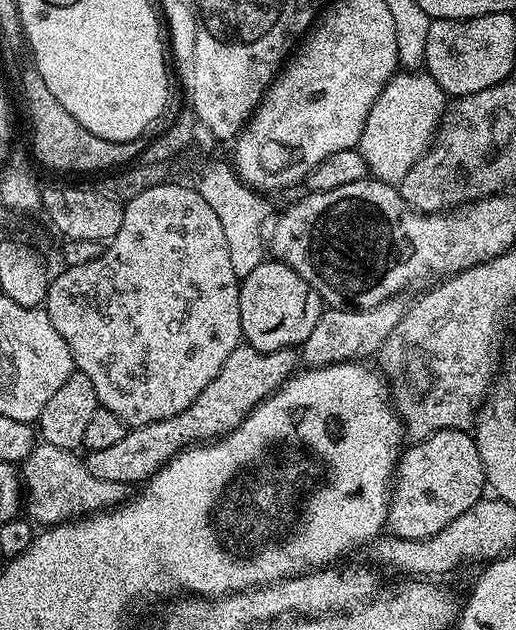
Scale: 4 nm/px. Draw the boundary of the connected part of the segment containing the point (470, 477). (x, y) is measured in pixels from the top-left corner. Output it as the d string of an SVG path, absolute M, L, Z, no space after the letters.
M464 430L435 432L430 438L415 441L408 447L401 451L400 460L396 464L396 475L388 501L387 527L391 535L403 540L425 540L436 536L438 530L446 530L446 526L450 526L450 522L454 522L458 514L466 514L470 506L481 500L486 492L484 467L475 439Z

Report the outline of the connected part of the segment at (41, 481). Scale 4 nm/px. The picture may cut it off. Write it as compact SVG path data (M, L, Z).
M40 442L22 461L22 487L26 497L27 519L40 526L62 524L73 518L91 516L93 512L111 510L129 499L129 485L94 478L87 463L81 457L79 460L76 455L73 450L62 450L62 446Z

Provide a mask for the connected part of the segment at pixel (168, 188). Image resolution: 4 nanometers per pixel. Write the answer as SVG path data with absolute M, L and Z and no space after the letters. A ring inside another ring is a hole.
M165 182L158 186L150 186L150 190L142 190L138 198L127 201L123 205L122 226L113 240L107 241L106 247L100 257L94 261L84 262L80 266L65 267L51 277L48 290L46 311L50 322L54 322L54 330L62 334L66 346L70 346L72 363L75 371L86 374L94 385L94 394L98 398L100 407L110 410L110 414L118 414L118 418L129 428L146 426L150 422L158 422L162 418L174 418L174 414L182 414L210 382L222 370L222 362L230 358L235 348L241 347L240 311L238 310L238 298L240 286L233 267L230 264L230 252L227 250L226 237L222 231L222 225L209 203L202 198L195 187L187 188L184 184L172 184Z

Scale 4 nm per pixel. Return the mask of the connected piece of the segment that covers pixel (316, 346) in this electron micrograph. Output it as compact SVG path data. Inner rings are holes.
M393 298L382 302L373 308L328 308L321 311L318 318L318 326L314 326L314 330L310 330L310 338L306 338L306 342L302 346L302 360L305 365L322 368L325 364L347 364L349 362L364 362L369 358L375 357L380 351L382 342L386 342L386 338L390 338L390 330L394 330L394 326L398 326L398 322L402 322L404 317L405 301L400 298Z

